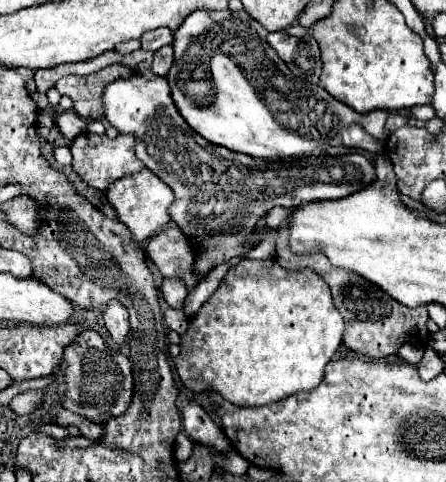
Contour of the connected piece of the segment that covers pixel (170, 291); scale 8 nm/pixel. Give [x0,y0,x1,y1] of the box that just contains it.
[161,278,187,308]

